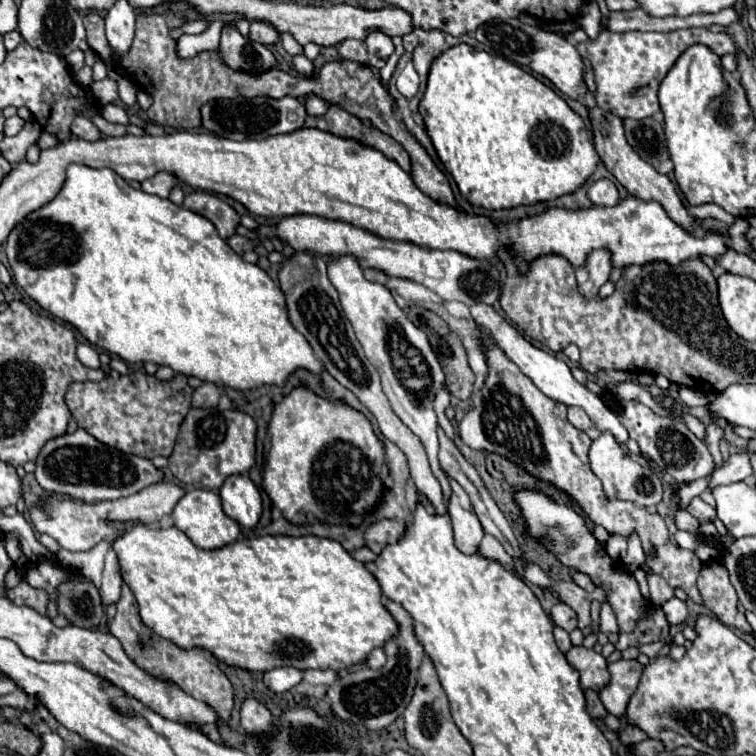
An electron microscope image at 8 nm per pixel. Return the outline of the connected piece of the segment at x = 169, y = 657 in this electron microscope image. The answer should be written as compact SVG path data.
M125 582L121 586L121 598L117 602L117 614L111 620L109 630L115 638L119 638L119 642L123 644L123 650L129 654L131 660L135 660L135 664L139 668L147 670L153 676L159 676L159 678L165 678L165 680L179 684L183 692L191 694L195 700L209 704L219 714L221 720L225 720L225 722L229 720L231 710L233 710L233 688L231 688L231 682L227 680L227 676L209 660L209 656L203 648L183 650L183 648L175 646L173 642L157 636L151 628L147 628L139 618L137 600L135 600L131 588Z

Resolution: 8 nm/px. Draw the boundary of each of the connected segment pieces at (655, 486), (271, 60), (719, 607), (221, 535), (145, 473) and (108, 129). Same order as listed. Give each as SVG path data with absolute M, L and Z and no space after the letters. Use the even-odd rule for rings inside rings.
M603 432L597 440L593 440L591 450L589 450L589 460L591 460L591 470L601 480L603 492L607 498L629 500L645 508L657 506L661 502L663 486L661 486L659 476L649 466L643 466L637 460L633 460L629 452L621 444L617 444L617 440L611 434Z
M227 26L221 32L219 56L229 68L243 70L253 76L273 70L277 66L277 60L267 46L243 38L233 26Z
M717 556L709 564L703 564L697 580L699 592L703 596L705 606L725 624L741 630L743 634L753 634L749 622L743 614L737 612L737 592L733 584L729 584L729 572L725 568L723 556Z
M189 490L179 502L177 506L173 508L173 522L175 526L185 532L191 542L197 546L197 548L203 548L203 550L215 550L215 548L223 548L225 544L231 544L237 540L239 532L241 532L241 526L229 518L223 508L221 508L221 498L217 492L211 492L211 490Z
M79 428L75 434L63 434L59 438L53 438L41 448L37 456L35 478L47 492L93 504L101 500L117 500L121 496L131 496L143 490L145 486L163 480L163 472L157 470L147 458L131 456L119 452L117 448L105 446Z
M97 114L97 116L93 116L91 118L93 120L93 124L101 130L101 134L103 136L125 136L125 134L135 134L135 136L143 136L145 134L145 130L143 128L139 128L139 126L131 126L131 124L127 124L127 126L119 126L119 124L109 124L101 114Z

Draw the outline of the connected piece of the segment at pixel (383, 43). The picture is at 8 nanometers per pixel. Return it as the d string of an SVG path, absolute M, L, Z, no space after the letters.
M377 30L371 32L365 38L365 46L367 46L367 52L371 56L377 56L377 58L383 58L383 60L387 60L393 54L393 50L395 50L391 38L387 34L383 34L383 32L377 32Z

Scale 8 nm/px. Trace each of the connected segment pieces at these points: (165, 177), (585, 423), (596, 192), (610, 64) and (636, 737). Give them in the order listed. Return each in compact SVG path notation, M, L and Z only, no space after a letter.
M159 172L159 174L155 174L153 178L141 182L141 188L143 188L147 194L155 194L155 196L167 198L169 192L171 192L171 188L177 186L177 184L179 184L179 180L177 180L173 174L169 174L169 172Z
M569 408L569 422L575 428L579 428L581 432L585 432L585 430L589 430L593 426L593 422L589 420L589 416L585 414L583 408Z
M603 178L589 188L589 198L595 206L613 206L619 202L619 190L611 180Z
M687 28L673 32L623 32L615 34L601 30L595 40L577 44L577 50L583 58L593 64L595 82L597 82L597 106L613 112L619 118L643 120L659 112L657 90L661 80L667 76L675 60L693 44L705 44L715 54L723 56L735 52L735 38L729 32L713 34L707 28Z
M625 726L621 732L619 732L619 740L625 744L625 746L629 746L629 744L637 744L637 742L641 742L641 740L645 740L647 736L645 736L645 732L641 732L641 728L637 728L637 726Z

